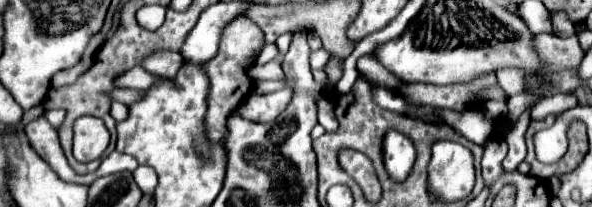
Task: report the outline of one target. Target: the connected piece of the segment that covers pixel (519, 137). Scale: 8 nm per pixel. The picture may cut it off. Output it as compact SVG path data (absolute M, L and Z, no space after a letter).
M527 107L521 114L519 119L513 123L511 131L508 135L505 135L505 141L509 145L509 153L507 153L505 159L503 159L503 169L505 171L515 171L518 165L525 159L525 131L527 131L527 125L531 121L531 107Z

